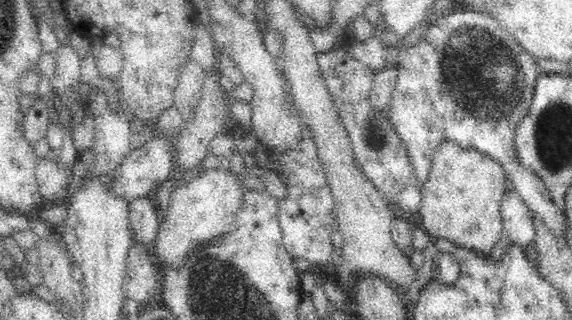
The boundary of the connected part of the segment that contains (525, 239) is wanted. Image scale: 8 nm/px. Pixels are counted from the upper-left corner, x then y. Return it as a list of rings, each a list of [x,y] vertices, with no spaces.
[[[509,189],[504,194],[501,216],[504,221],[503,228],[508,232],[510,241],[524,251],[533,249],[536,237],[534,216],[515,189]]]

